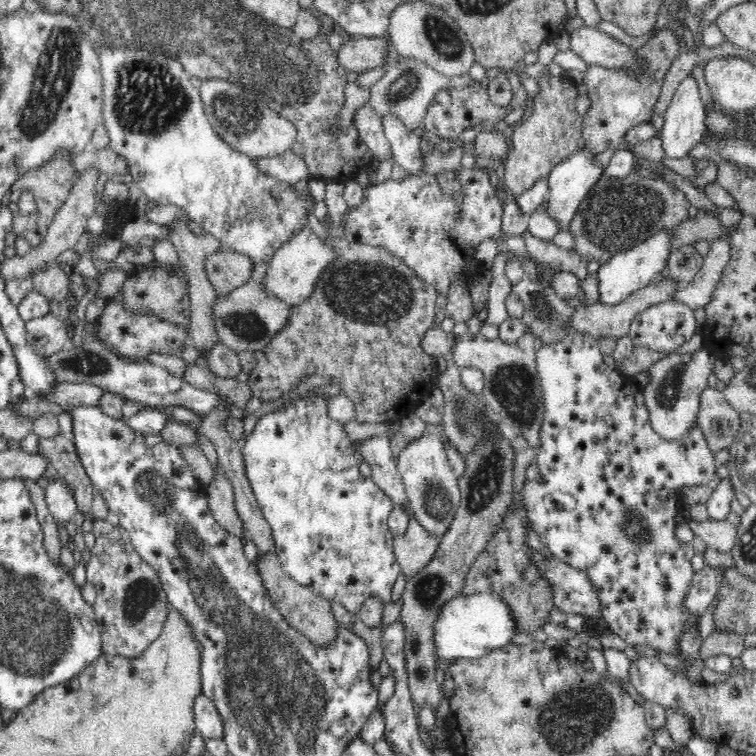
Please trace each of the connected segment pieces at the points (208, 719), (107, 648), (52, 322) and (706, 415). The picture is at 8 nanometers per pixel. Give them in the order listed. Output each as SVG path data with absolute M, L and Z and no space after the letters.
M203 693L198 694L194 702L194 722L197 726L197 732L209 739L222 739L224 736L224 723L222 717L211 698Z
M113 518L95 519L95 544L86 566L87 581L96 589L93 604L95 621L102 637L104 653L137 657L162 632L168 601L158 574L136 552L126 531Z
M49 313L40 318L28 319L25 322L26 340L30 347L39 352L43 357L62 351L70 342L68 334L70 328Z
M708 387L701 393L697 424L704 433L708 448L716 454L729 448L740 431L738 412L728 404L722 391Z

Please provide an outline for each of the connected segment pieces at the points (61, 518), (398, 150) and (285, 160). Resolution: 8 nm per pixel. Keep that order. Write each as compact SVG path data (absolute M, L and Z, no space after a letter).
M58 478L45 488L45 501L48 503L52 519L56 526L67 522L76 514L77 504L74 500L72 485Z
M385 114L383 129L391 146L391 154L408 175L422 175L423 155L420 152L420 138L413 130L408 129L398 117Z
M291 148L276 156L258 158L256 163L262 173L279 178L284 182L308 181L312 177L306 161L296 155Z

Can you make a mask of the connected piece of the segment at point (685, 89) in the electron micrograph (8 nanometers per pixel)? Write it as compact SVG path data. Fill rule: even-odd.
M690 73L682 79L663 117L664 124L659 132L659 136L662 139L664 156L670 158L688 156L690 149L697 142L702 141L706 129L706 110L694 74Z

